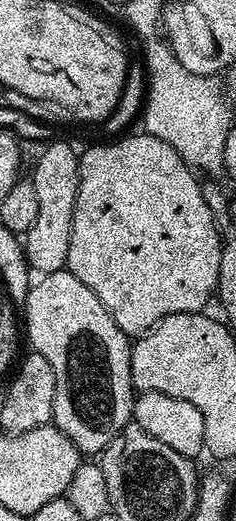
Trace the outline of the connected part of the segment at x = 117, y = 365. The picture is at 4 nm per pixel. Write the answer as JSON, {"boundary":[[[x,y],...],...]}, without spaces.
{"boundary":[[[65,269],[58,273],[41,275],[31,284],[28,298],[22,304],[22,310],[28,314],[28,339],[32,342],[31,350],[35,354],[46,357],[54,369],[56,392],[54,393],[54,409],[52,423],[59,431],[66,433],[70,441],[85,456],[99,456],[123,427],[133,422],[132,400],[132,343],[122,329],[110,317],[106,305],[98,301],[98,297],[78,277]]]}

